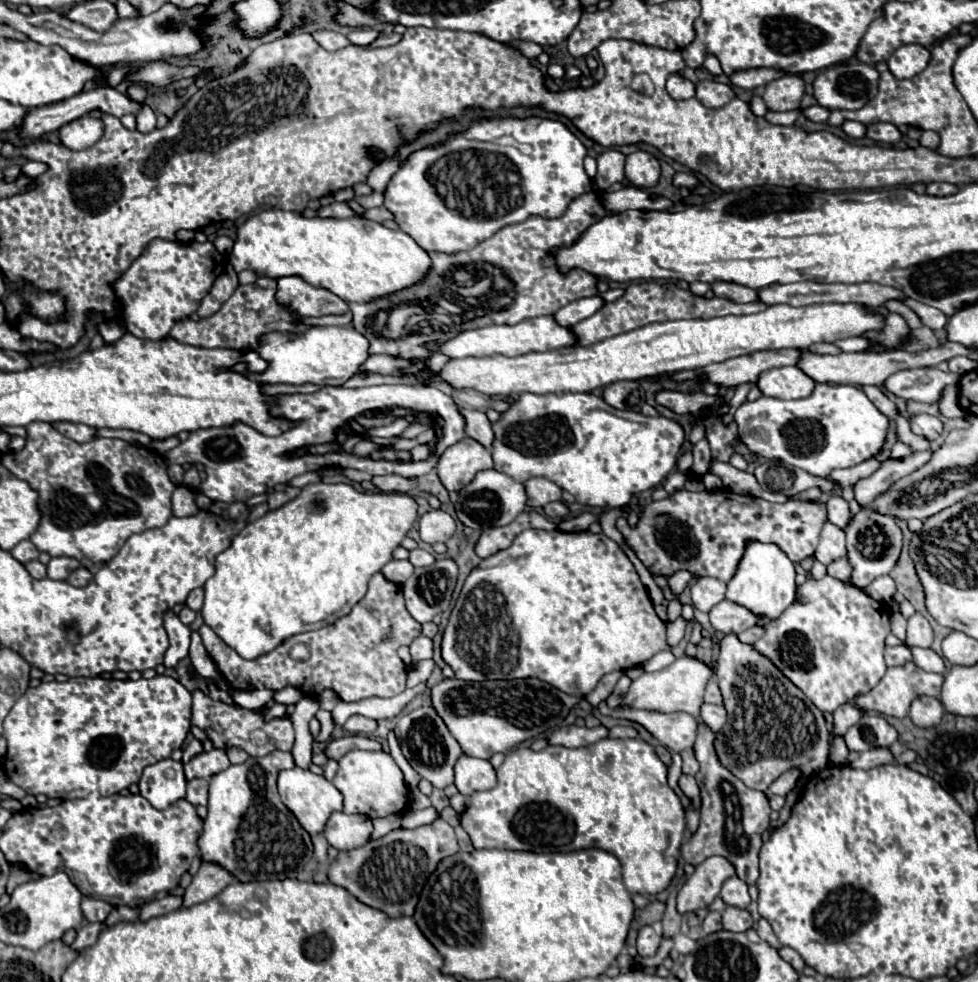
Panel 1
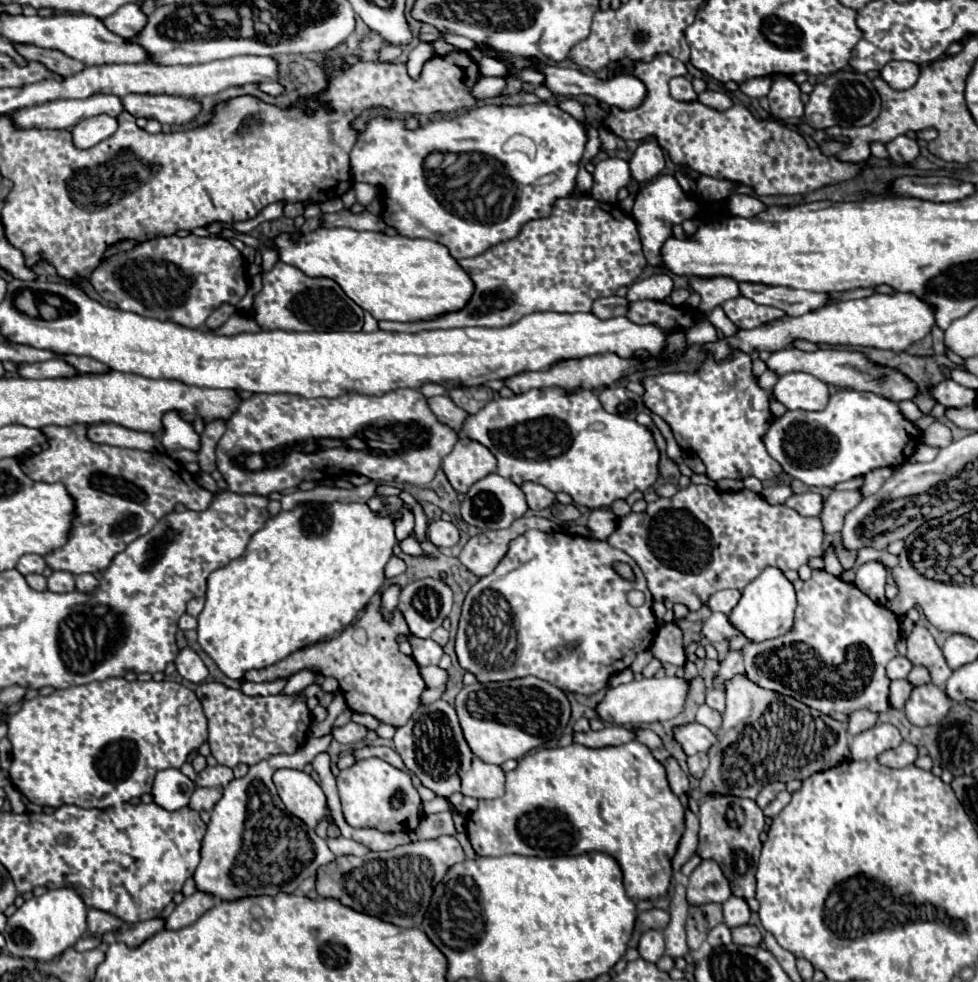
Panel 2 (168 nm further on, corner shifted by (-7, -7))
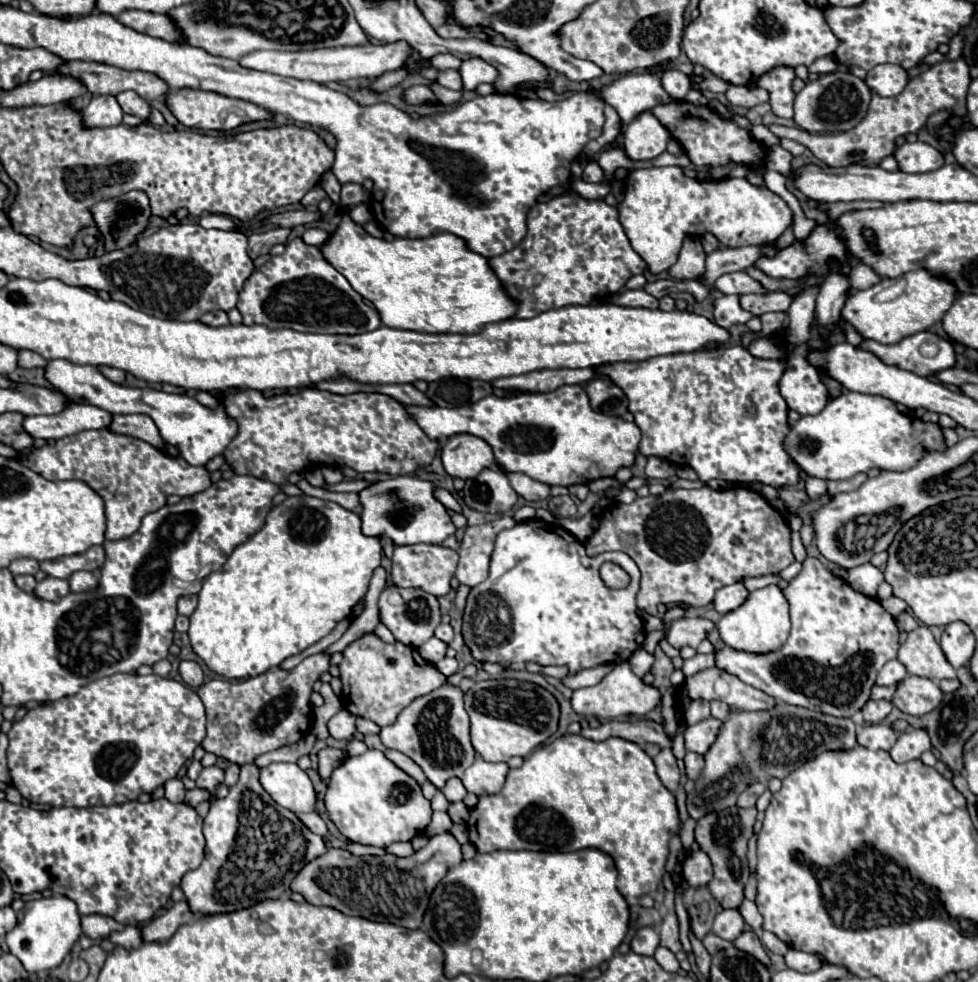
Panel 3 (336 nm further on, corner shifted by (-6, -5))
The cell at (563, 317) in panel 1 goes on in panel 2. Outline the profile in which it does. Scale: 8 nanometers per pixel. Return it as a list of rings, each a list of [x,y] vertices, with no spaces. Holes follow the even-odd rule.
[[[604,297],[604,299],[596,299],[592,305],[592,313],[598,319],[612,319],[612,317],[622,317],[628,311],[628,301],[624,297]]]

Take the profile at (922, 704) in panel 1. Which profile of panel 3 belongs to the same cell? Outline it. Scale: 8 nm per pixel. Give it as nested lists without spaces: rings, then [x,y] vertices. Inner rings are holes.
[[[907,675],[895,687],[893,705],[909,715],[925,715],[931,709],[935,709],[935,705],[939,705],[941,699],[943,699],[943,691],[935,681]]]

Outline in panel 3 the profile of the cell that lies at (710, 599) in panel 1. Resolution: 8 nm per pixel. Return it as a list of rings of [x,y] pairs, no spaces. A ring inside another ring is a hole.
[[[733,583],[733,585],[727,585],[727,587],[723,587],[715,593],[713,605],[721,615],[725,615],[725,613],[737,609],[739,605],[743,605],[747,597],[749,597],[749,591],[745,589],[745,585],[743,583]]]

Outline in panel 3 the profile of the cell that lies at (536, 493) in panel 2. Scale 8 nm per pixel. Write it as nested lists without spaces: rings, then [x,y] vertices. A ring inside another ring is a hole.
[[[497,465],[497,469],[509,479],[509,483],[511,483],[511,487],[517,491],[517,495],[521,495],[525,501],[543,501],[543,499],[547,499],[549,497],[549,485],[545,485],[545,483],[541,483],[541,481],[535,481],[535,479],[531,479],[529,475],[525,475],[525,473],[507,473],[507,471],[503,471],[499,465]]]

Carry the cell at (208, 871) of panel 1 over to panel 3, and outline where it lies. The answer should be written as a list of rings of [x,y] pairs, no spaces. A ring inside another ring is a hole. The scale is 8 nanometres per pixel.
[[[179,901],[167,913],[155,917],[151,923],[145,923],[141,927],[141,937],[143,937],[143,941],[149,941],[149,943],[169,941],[181,925],[191,923],[193,919],[195,919],[195,915],[187,909],[187,903]]]

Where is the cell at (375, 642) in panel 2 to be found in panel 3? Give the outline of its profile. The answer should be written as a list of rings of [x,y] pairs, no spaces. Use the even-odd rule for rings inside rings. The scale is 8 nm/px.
[[[373,633],[363,635],[343,651],[343,661],[339,665],[343,693],[341,703],[357,717],[371,719],[377,725],[389,725],[399,715],[403,705],[409,705],[415,697],[431,693],[447,679],[433,663],[425,661],[419,651],[411,645],[383,643]]]

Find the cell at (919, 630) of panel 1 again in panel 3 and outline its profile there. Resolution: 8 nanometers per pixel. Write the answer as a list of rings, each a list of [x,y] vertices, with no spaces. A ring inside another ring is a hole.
[[[919,625],[915,631],[909,633],[907,641],[899,647],[897,661],[903,663],[907,673],[911,675],[927,677],[933,681],[955,679],[955,669],[943,655],[927,625]]]

